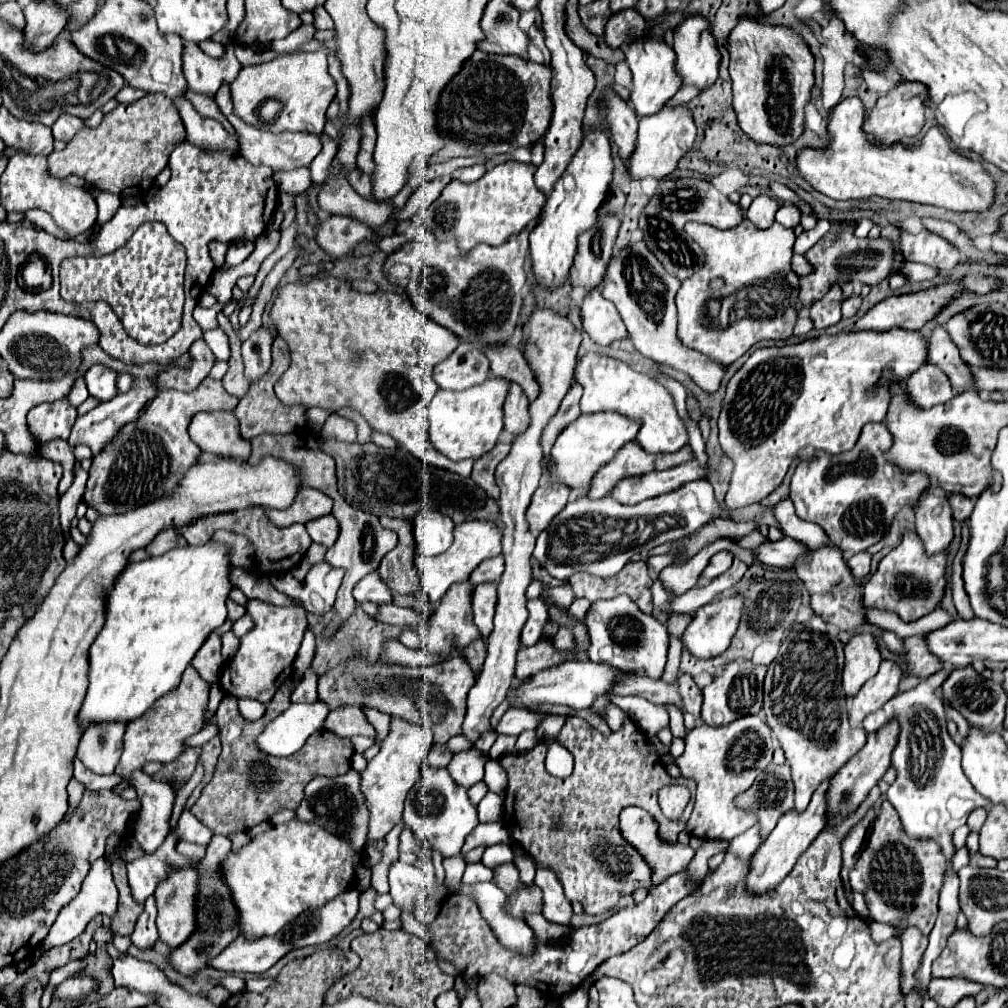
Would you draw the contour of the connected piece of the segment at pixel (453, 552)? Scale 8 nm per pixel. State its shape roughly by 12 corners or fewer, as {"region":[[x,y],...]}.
{"region":[[486,520],[454,528],[452,546],[416,556],[422,590],[436,604],[502,552],[502,532]]}

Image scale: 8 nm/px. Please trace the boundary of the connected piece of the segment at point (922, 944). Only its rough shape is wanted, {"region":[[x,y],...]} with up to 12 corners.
{"region":[[910,926],[902,942],[902,992],[916,988],[914,972],[928,938]]}

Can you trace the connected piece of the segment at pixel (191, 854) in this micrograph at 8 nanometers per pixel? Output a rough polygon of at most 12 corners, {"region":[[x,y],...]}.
{"region":[[180,842],[176,850],[188,858],[202,858],[206,848]]}

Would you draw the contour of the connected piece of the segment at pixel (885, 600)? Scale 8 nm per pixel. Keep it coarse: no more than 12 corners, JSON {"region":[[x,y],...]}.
{"region":[[916,532],[864,584],[864,606],[904,622],[930,614],[946,588],[944,556]]}

